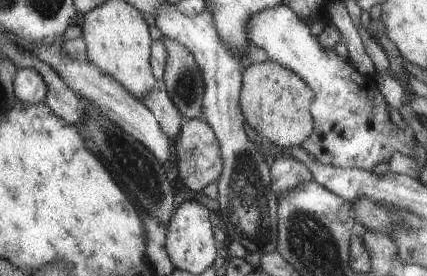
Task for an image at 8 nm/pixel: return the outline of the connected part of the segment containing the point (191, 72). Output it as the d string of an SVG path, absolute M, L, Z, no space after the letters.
M162 37L167 63L162 86L186 120L199 119L203 113L204 81L193 56L172 39Z

